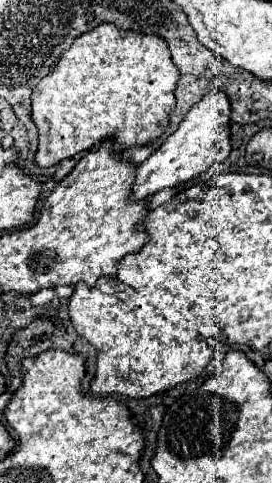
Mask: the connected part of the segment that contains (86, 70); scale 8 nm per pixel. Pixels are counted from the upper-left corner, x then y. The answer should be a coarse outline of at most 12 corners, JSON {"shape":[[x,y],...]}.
{"shape":[[100,23],[32,91],[36,165],[152,143],[180,73]]}

